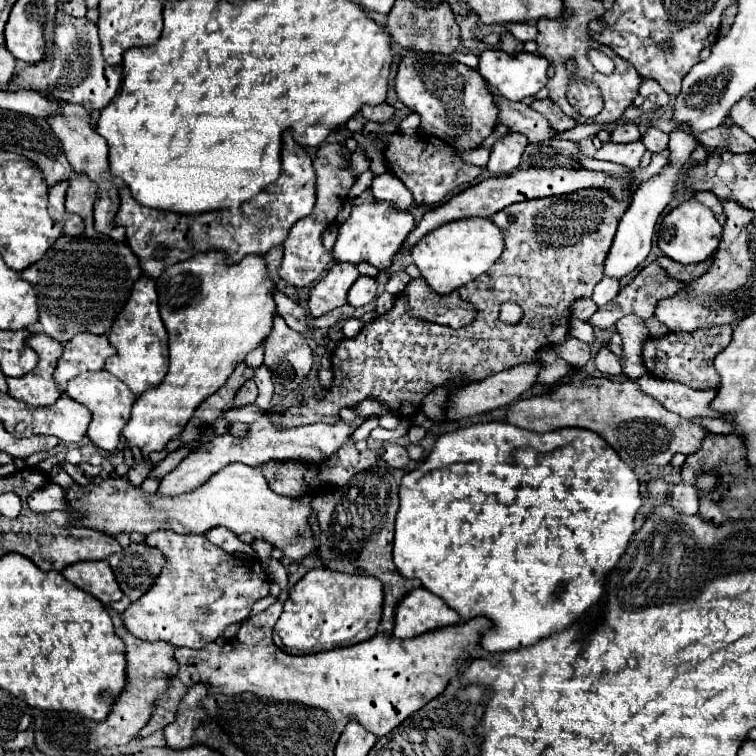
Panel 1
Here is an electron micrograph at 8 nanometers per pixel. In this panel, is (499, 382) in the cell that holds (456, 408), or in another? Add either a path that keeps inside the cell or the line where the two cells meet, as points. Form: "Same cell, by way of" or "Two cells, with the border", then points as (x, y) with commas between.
Same cell, by way of (477, 395)

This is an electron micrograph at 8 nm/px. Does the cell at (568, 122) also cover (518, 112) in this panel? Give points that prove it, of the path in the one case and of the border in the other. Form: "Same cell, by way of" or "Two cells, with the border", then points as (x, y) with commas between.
Two cells, with the border (529, 103), (529, 106), (534, 111), (537, 111), (538, 113), (544, 115), (544, 117), (550, 122), (550, 125), (556, 131), (559, 132)

